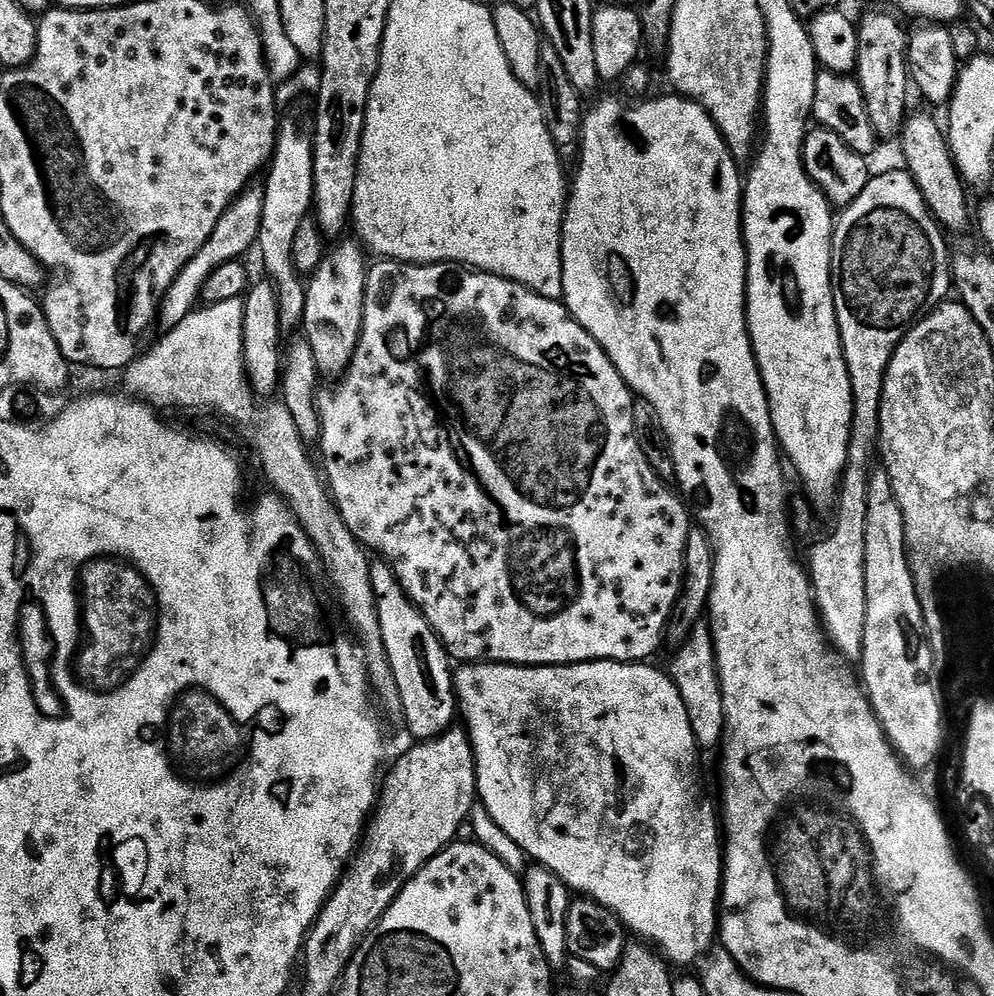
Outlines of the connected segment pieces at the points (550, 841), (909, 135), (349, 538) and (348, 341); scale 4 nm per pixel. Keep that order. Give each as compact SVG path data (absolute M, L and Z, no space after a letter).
M591 660L588 664L541 664L539 666L464 662L455 669L454 687L456 689L458 712L462 720L464 716L462 724L467 731L468 739L472 742L472 753L476 755L476 790L478 800L490 814L490 818L494 818L494 822L498 822L498 826L502 826L502 830L506 830L506 834L510 834L510 838L514 838L514 842L518 842L518 846L529 861L535 862L541 868L551 870L573 893L606 906L606 910L613 912L631 935L632 932L636 935L633 937L647 942L664 957L669 965L675 966L675 964L692 964L699 956L701 958L707 957L710 949L713 947L711 944L715 945L717 943L720 889L724 882L724 848L722 847L722 824L718 819L717 813L716 816L712 813L712 808L706 801L696 800L696 752L698 753L698 745L694 730L690 726L690 714L686 714L686 702L682 702L682 694L678 694L676 683L673 682L671 675L667 671L659 672L658 669L651 668L650 665L651 663L648 662L620 664L617 660Z
M914 112L905 119L904 130L898 137L898 145L904 151L904 160L908 163L905 164L906 170L914 178L929 212L941 229L949 233L964 232L968 224L970 228L973 223L974 212L971 207L968 209L968 196L964 193L966 185L956 169L956 163L952 161L945 129L936 125L934 117L924 112Z
M243 299L209 304L194 310L182 322L178 322L178 326L167 329L163 335L145 356L144 353L137 355L123 369L123 391L157 410L168 407L213 408L226 419L244 427L245 434L252 439L253 450L260 455L265 478L277 488L273 489L292 509L296 521L312 540L330 584L332 579L331 587L334 592L336 587L340 604L349 622L356 627L354 636L364 654L371 691L378 700L380 695L381 702L390 711L399 713L398 682L394 682L394 674L386 658L386 646L382 642L382 628L378 626L376 595L370 582L372 564L368 560L369 553L357 540L350 526L342 522L342 514L336 509L336 503L326 489L313 457L312 460L308 457L309 445L304 444L299 436L290 410L283 402L261 402L253 392L252 385L246 382Z
M341 239L337 248L329 247L324 254L324 261L311 273L306 287L306 310L302 325L302 336L308 340L314 354L314 362L319 371L343 373L356 344L360 340L360 331L364 321L364 291L368 268L364 264L366 252L355 239Z

